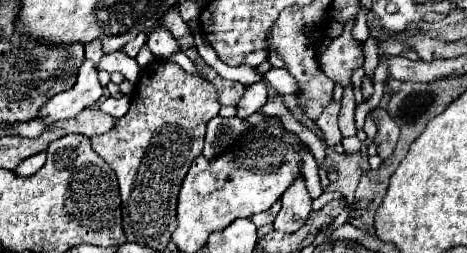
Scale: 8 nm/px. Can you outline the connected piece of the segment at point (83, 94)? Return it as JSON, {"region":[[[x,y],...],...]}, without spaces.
{"region":[[[85,60],[79,68],[79,76],[77,76],[77,84],[67,90],[67,92],[59,92],[55,94],[37,114],[39,120],[43,120],[47,126],[51,126],[53,122],[71,118],[75,114],[79,114],[83,108],[93,106],[103,94],[103,86],[99,84],[97,78],[97,68],[91,60]]]}

